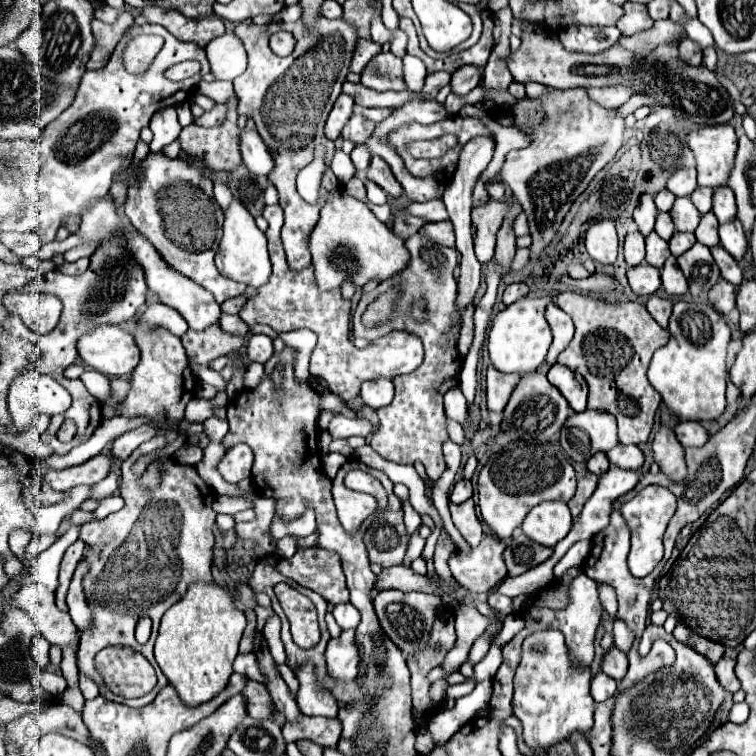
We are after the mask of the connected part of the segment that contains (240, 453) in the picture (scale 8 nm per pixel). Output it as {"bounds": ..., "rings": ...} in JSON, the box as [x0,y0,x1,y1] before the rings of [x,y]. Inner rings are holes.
{"bounds":[218,443,254,485],"rings":[[[240,443],[240,445],[226,451],[226,455],[222,457],[222,461],[218,465],[218,471],[222,473],[226,483],[236,485],[236,483],[240,483],[244,479],[250,479],[252,461],[254,461],[252,449],[248,445],[244,445],[244,443]]]}

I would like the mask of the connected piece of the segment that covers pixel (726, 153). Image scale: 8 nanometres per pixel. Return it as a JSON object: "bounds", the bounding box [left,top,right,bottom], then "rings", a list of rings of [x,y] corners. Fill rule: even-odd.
{"bounds":[688,125,738,187],"rings":[[[716,125],[692,131],[688,145],[694,151],[698,163],[698,185],[724,187],[734,165],[738,137],[732,125]]]}

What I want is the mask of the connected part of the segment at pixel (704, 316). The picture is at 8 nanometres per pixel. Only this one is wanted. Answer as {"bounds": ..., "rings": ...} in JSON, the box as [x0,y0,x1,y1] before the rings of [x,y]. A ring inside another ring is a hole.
{"bounds":[648,301,730,421],"rings":[[[678,301],[670,317],[670,341],[660,347],[650,365],[648,381],[660,393],[670,415],[680,421],[712,421],[724,413],[726,407],[726,351],[730,343],[730,329],[724,317],[712,307],[694,301]]]}

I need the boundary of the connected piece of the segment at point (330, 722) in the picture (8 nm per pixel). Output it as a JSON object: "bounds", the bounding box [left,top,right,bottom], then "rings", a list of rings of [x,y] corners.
{"bounds":[282,715,340,747],"rings":[[[300,715],[298,721],[286,721],[282,727],[284,741],[298,741],[310,739],[320,747],[336,747],[340,739],[340,721],[338,719],[324,719],[324,717],[308,717]]]}

